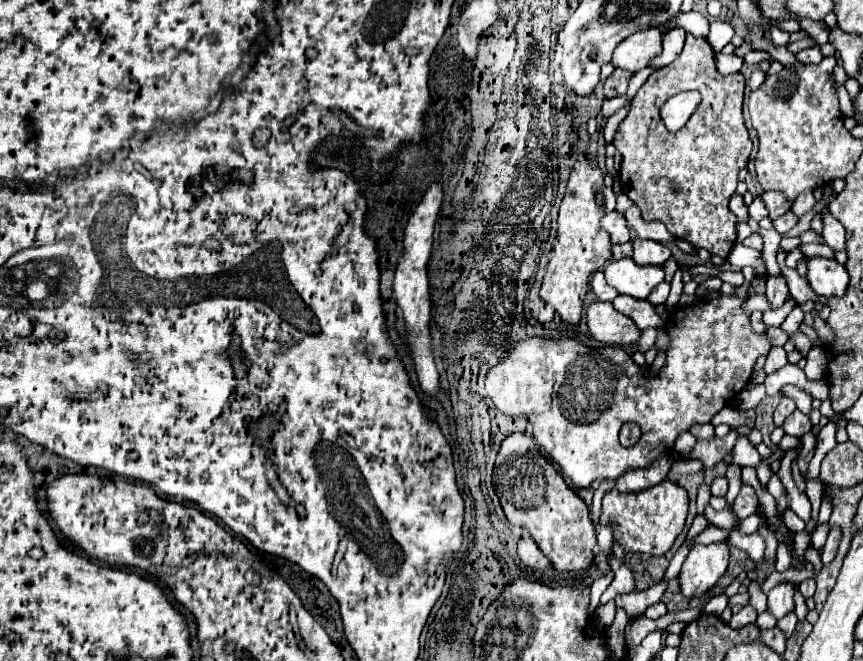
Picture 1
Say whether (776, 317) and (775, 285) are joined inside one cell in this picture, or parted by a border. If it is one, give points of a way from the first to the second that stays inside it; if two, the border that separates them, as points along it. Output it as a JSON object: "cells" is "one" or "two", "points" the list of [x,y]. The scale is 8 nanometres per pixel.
{"cells":"two","points":[[772,309],[781,308],[788,299],[789,295]]}

